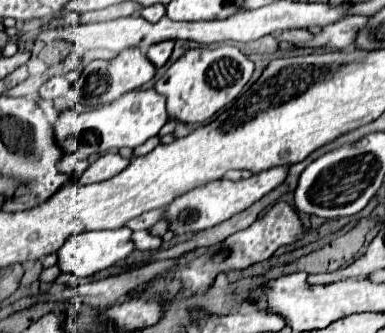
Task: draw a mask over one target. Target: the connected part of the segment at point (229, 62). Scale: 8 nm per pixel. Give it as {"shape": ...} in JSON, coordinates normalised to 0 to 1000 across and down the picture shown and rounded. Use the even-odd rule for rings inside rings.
{"shape":[[[608,135],[504,141],[436,201],[426,231],[405,243],[400,267],[431,291],[442,351],[483,369],[530,369],[629,279],[655,219],[660,189]]]}

